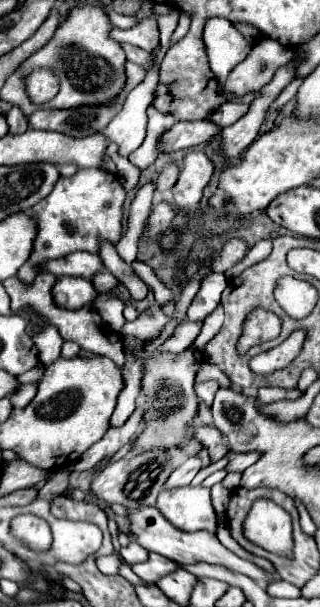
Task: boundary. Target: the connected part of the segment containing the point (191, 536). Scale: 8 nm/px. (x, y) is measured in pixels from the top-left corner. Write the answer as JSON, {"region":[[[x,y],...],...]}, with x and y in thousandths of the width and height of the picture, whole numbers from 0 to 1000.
{"region":[[[438,837],[425,847],[413,847],[413,880],[425,886],[425,893],[438,900],[450,900],[456,906],[469,909],[494,909],[544,926],[563,926],[563,929],[619,929],[619,926],[644,926],[644,929],[675,929],[675,932],[700,932],[725,942],[744,942],[744,946],[763,946],[800,959],[825,959],[825,962],[850,962],[850,959],[869,959],[875,949],[856,946],[856,942],[838,942],[813,932],[800,932],[794,926],[781,923],[763,923],[750,916],[738,916],[725,906],[713,906],[706,900],[688,896],[688,890],[675,886],[675,880],[650,876],[650,873],[619,873],[619,876],[575,876],[575,873],[556,873],[550,867],[538,867],[488,837]]]}

